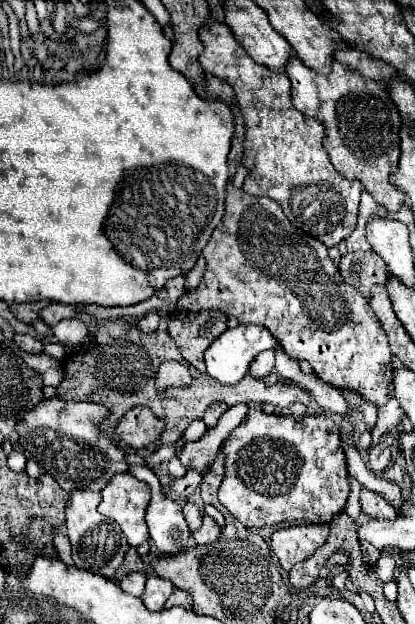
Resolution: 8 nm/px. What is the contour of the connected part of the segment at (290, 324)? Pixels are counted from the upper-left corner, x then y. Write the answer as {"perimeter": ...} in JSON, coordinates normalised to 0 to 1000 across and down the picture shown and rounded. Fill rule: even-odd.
{"perimeter":[[[559,290],[549,293],[545,300],[545,341],[535,348],[535,357],[516,367],[501,393],[492,396],[492,415],[496,415],[496,438],[487,444],[487,454],[477,457],[472,466],[463,470],[448,470],[434,482],[429,482],[429,495],[443,495],[443,498],[492,498],[492,495],[525,495],[525,498],[540,498],[549,508],[569,508],[578,518],[617,518],[617,521],[631,521],[641,524],[665,543],[670,550],[680,553],[680,559],[704,572],[704,575],[733,575],[752,585],[757,598],[790,617],[800,620],[814,620],[814,623],[843,623],[853,630],[863,630],[877,643],[892,643],[901,646],[906,652],[920,652],[935,646],[940,639],[940,620],[945,620],[945,563],[935,556],[935,543],[930,543],[930,534],[906,508],[906,502],[896,498],[887,479],[877,479],[867,473],[867,466],[858,466],[848,457],[839,457],[819,438],[814,438],[814,428],[795,418],[790,412],[790,396],[766,386],[761,380],[747,380],[737,373],[728,373],[723,367],[713,367],[694,348],[680,341],[675,329],[665,329],[665,322],[646,319],[646,316],[612,316],[612,313],[598,313],[588,303],[569,303],[559,296]]]}

